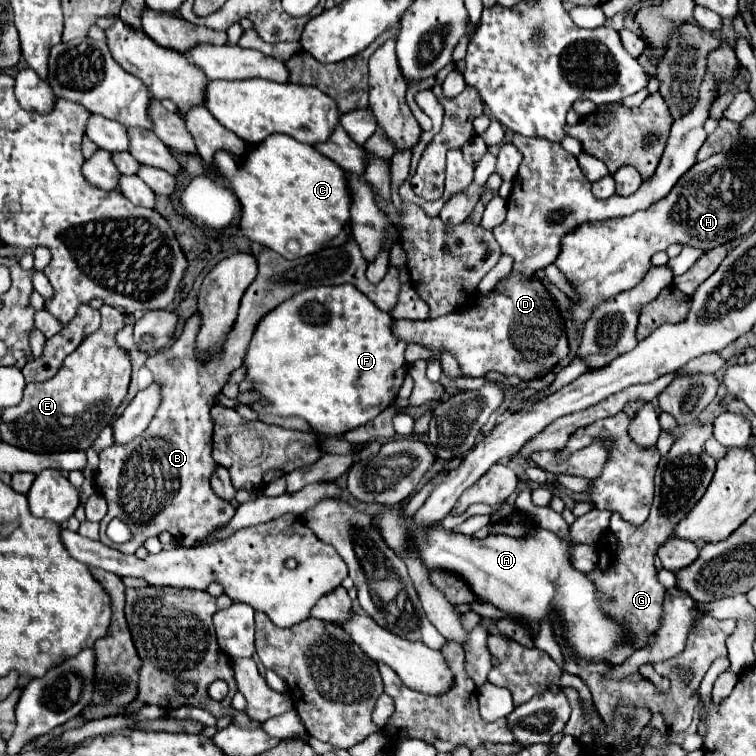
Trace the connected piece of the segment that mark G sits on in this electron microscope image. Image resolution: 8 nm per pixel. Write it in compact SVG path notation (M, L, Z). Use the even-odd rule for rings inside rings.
M710 425L690 427L678 435L672 449L658 463L654 505L648 519L640 527L632 527L630 523L624 523L624 519L620 519L620 515L616 513L612 513L610 517L610 533L618 539L620 551L610 567L598 565L594 571L590 571L590 575L592 581L596 581L596 587L604 595L610 595L614 599L614 605L608 605L606 609L616 617L626 619L632 631L636 633L636 643L616 649L608 657L610 663L622 663L636 649L644 647L650 631L656 631L662 625L662 603L664 603L666 589L656 581L654 555L658 545L662 545L672 535L676 523L680 523L680 519L684 519L684 515L692 511L692 507L700 501L706 487L710 485L710 479L716 469L716 461L704 451L704 443L706 439L710 439L710 435L712 435Z

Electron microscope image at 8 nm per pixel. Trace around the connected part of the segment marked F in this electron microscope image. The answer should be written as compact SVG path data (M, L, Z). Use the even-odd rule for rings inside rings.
M350 283L308 287L308 291L286 299L280 307L272 309L270 315L260 319L244 355L246 381L254 383L252 391L260 397L260 401L252 403L252 409L258 415L300 417L312 431L322 435L342 435L366 425L396 399L408 373L404 361L406 343L392 335L390 325L392 317L376 309L370 299Z

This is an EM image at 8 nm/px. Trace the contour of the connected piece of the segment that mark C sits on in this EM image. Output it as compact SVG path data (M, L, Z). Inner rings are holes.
M270 135L260 147L252 147L244 159L218 151L214 155L214 167L240 201L240 231L250 241L268 245L286 259L304 257L344 243L348 235L344 229L350 223L352 203L346 187L346 173L312 145L296 143L296 139L288 135ZM290 239L298 241L298 253L286 249Z

